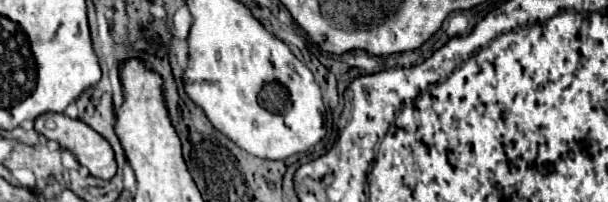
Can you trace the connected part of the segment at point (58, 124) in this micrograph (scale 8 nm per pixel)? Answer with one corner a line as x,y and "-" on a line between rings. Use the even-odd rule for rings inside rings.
47,112
47,114
41,114
39,118
35,118
35,130
41,132
43,136
47,136
47,140
59,142
61,148
71,150
75,154
77,162
81,166
87,166
93,176
103,178
103,180
111,180
117,174
117,162
115,162
115,152
113,152
111,144
99,132
95,132
91,126
87,126
83,120
79,120
79,118
73,120
65,114

